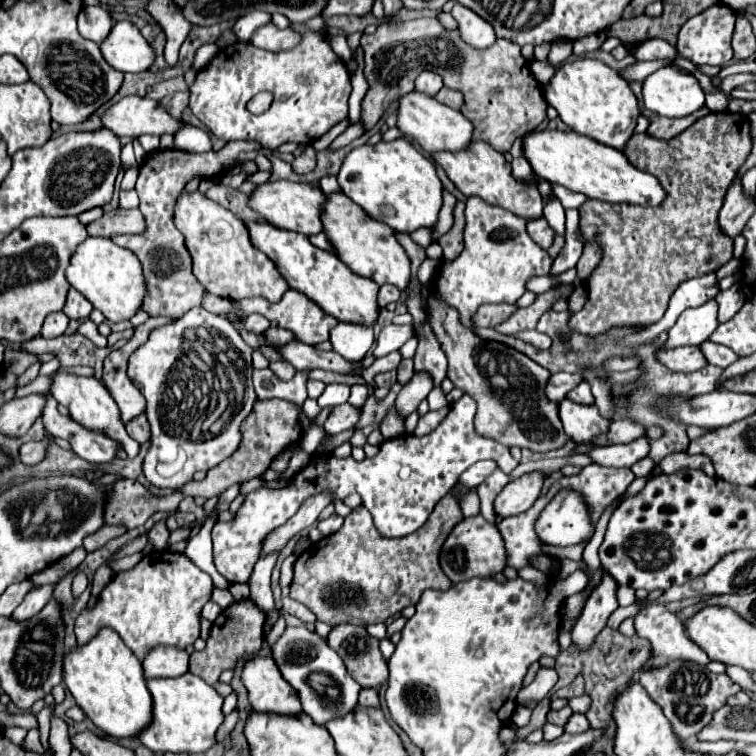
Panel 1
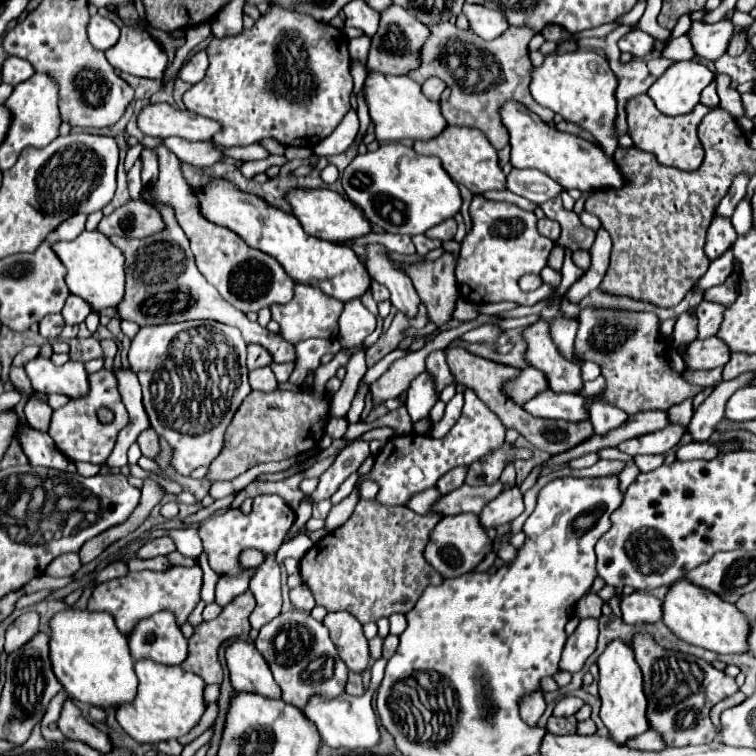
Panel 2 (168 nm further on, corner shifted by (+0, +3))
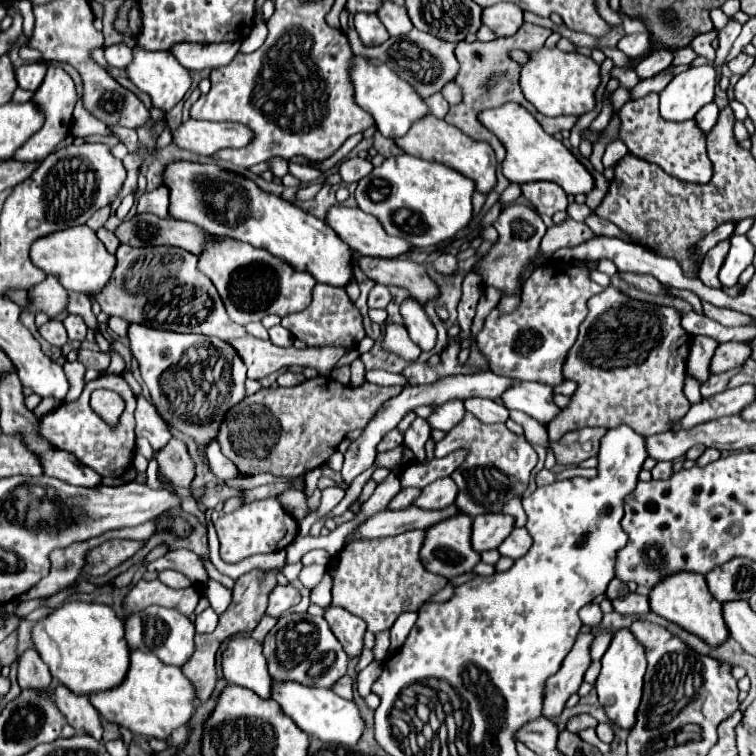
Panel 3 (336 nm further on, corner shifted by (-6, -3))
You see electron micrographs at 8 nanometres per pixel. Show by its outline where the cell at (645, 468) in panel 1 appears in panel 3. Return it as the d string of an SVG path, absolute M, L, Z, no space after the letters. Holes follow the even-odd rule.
M657 462L655 468L651 470L655 480L667 480L673 474L673 464L671 462Z

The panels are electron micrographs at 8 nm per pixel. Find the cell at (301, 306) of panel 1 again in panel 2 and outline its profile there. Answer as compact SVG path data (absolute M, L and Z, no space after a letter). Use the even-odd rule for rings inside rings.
M307 284L295 286L295 298L287 304L273 304L273 320L281 324L283 338L291 344L297 344L307 338L337 338L337 320L341 316L343 304L339 300L329 300L323 292L317 292L317 288L309 288Z

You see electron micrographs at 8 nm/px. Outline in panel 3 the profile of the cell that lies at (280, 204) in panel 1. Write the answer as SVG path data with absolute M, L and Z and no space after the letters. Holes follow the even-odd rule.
M335 204L327 210L325 224L359 256L395 258L411 246L397 236L389 236L379 220L361 208Z

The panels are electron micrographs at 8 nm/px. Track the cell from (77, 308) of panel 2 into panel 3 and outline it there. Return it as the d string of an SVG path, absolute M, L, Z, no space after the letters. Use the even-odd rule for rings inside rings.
M69 314L65 320L63 320L65 328L67 328L67 334L69 334L69 340L83 340L85 334L87 334L87 324L85 320L79 316L79 314Z

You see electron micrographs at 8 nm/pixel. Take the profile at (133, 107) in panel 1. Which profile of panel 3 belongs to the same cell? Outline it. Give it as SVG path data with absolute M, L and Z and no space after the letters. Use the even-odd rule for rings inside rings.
M187 120L171 132L173 142L189 152L211 156L221 148L243 148L251 142L253 134L243 124L235 122L209 122L209 120Z

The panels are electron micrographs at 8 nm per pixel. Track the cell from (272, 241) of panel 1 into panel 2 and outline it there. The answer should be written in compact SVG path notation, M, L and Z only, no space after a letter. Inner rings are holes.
M213 178L207 186L203 186L201 190L195 190L195 196L199 202L199 212L209 222L233 230L251 248L257 248L277 258L277 262L285 268L285 272L295 282L319 286L325 294L341 302L361 298L361 294L369 288L371 276L365 264L357 258L357 254L349 246L341 246L341 244L333 244L333 242L317 240L309 236L293 214L267 204L263 198L255 194L247 194L239 190L231 180Z

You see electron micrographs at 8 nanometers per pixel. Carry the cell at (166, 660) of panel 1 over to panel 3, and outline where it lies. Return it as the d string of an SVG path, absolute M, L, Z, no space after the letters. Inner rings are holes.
M149 606L147 610L133 614L131 618L125 620L125 640L131 650L143 650L143 652L153 652L163 664L171 666L183 666L195 650L193 644L195 636L195 626L191 620L177 610L163 608L163 606Z

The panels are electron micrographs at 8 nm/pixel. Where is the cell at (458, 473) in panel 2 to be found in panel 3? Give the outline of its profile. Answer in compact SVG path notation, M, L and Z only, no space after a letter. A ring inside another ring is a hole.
M443 478L443 480L435 480L431 482L431 486L425 486L421 496L415 500L415 506L419 508L445 508L451 502L455 502L457 498L457 486L453 482L453 478Z

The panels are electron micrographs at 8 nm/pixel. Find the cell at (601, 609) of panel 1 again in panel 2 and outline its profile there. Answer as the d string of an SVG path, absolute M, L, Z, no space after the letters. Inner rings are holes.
M593 618L581 620L577 630L567 638L567 644L563 648L563 656L559 662L559 670L579 672L585 666L587 658L595 652L597 634L599 634L597 620L593 620Z

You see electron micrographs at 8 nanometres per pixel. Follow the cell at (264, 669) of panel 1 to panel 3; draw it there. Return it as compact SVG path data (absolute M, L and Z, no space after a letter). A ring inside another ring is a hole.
M237 636L223 652L223 676L229 684L253 690L261 698L271 698L271 676L263 656L263 646L251 636Z

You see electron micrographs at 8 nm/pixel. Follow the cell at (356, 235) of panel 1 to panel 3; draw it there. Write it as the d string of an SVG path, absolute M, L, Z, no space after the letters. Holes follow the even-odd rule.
M407 298L401 302L399 312L403 316L403 324L405 324L411 340L415 340L415 344L421 350L431 350L437 340L437 330L431 324L425 308L415 298Z

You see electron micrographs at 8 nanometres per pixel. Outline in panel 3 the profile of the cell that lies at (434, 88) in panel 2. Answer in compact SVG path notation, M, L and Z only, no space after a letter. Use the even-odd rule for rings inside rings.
M441 92L429 96L425 102L427 102L427 106L429 106L429 110L431 110L433 116L437 116L437 118L445 118L445 114L447 114L447 110L449 110L449 104L447 104L447 100L443 98Z

